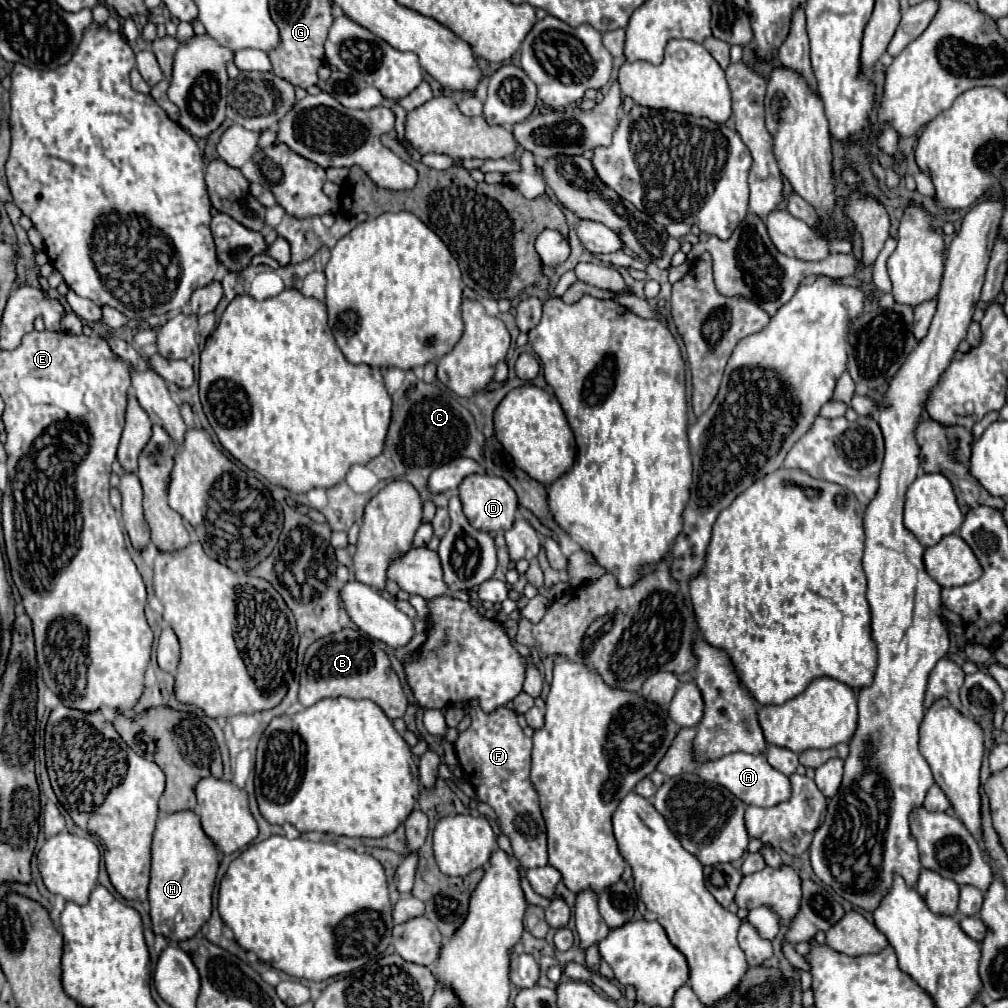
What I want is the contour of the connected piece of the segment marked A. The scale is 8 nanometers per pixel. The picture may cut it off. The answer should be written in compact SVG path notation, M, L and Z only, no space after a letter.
M734 751L728 755L722 755L720 759L710 759L704 761L698 767L698 775L704 777L706 781L714 781L730 789L738 799L742 799L746 805L758 805L758 807L772 807L782 801L788 801L790 797L790 781L784 773L776 771L768 761L766 753L744 753L744 751Z

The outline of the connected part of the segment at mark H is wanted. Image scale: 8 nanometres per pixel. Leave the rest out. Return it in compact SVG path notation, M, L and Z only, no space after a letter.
M190 809L160 815L151 845L150 895L148 895L154 933L162 933L170 937L174 943L194 937L198 929L210 919L216 871L218 871L218 849L214 841L204 833L200 817Z

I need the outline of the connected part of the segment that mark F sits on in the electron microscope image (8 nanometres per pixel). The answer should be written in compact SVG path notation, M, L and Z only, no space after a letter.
M472 699L470 717L472 717L470 727L460 733L454 745L466 781L470 781L472 787L476 789L478 801L488 803L496 811L500 819L500 829L510 839L514 855L520 861L520 865L526 869L548 865L546 825L540 813L538 793L530 781L532 741L522 733L516 713L510 711L508 707L484 713L480 709L480 703Z

